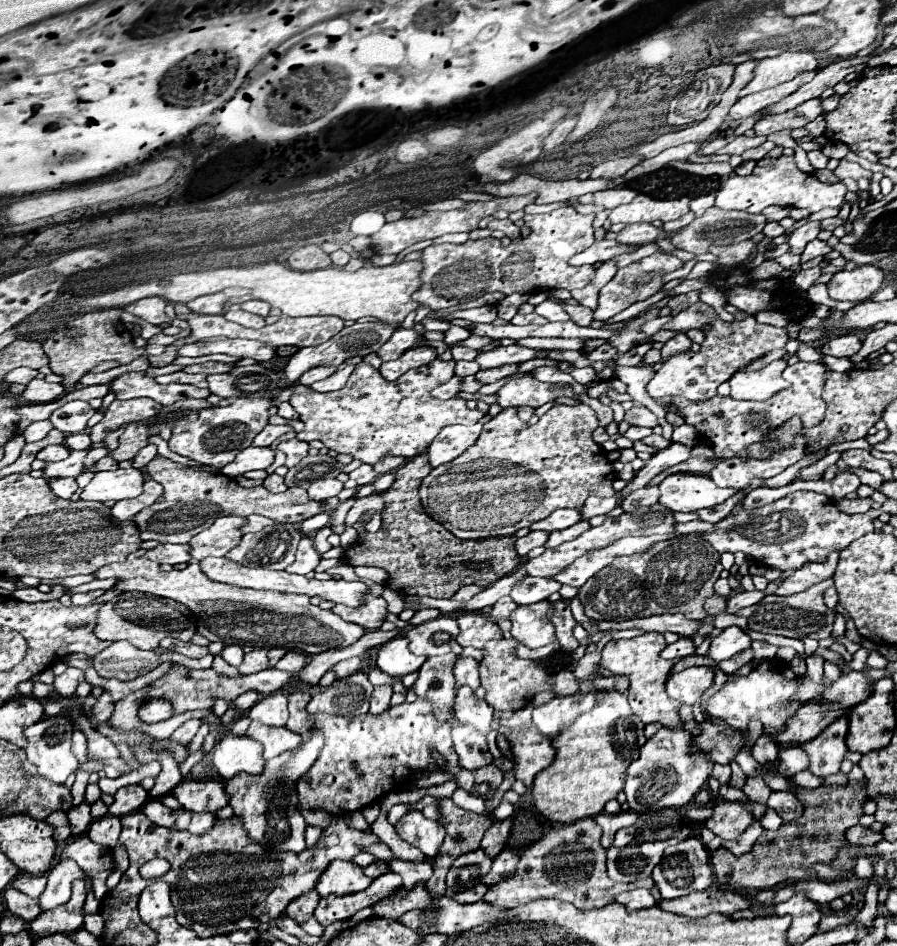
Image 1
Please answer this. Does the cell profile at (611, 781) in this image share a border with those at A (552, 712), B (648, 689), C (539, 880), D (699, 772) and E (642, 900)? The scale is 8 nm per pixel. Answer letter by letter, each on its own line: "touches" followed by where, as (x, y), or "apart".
A: touches (587, 695)
B: touches (632, 710)
C: touches (574, 821)
D: touches (631, 762)
E: apart

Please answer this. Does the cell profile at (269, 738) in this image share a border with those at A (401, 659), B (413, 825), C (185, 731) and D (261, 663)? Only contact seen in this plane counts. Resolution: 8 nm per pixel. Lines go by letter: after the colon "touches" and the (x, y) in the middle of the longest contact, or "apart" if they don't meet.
A: apart
B: apart
C: apart
D: apart

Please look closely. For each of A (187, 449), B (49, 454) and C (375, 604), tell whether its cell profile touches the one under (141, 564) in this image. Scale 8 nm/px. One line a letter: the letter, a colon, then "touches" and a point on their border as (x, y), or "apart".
A: apart
B: apart
C: touches (347, 620)

